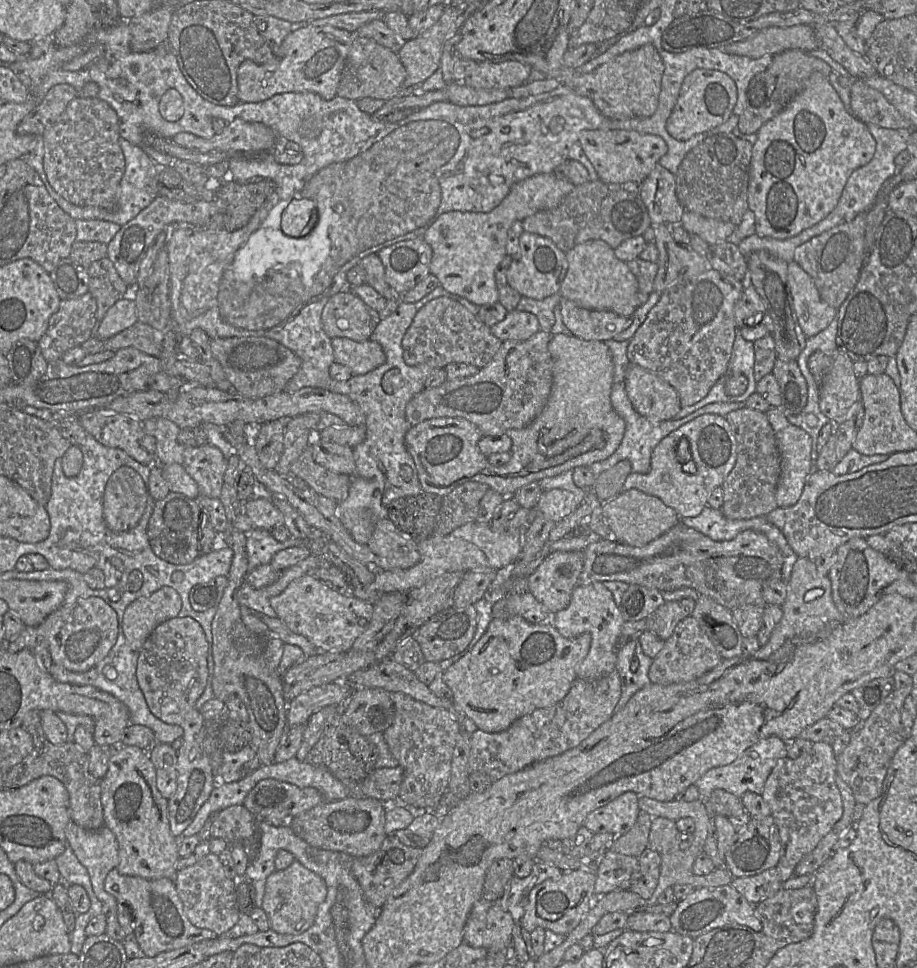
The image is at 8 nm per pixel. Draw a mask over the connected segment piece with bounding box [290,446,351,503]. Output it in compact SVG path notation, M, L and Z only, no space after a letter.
M310 446L291 465L290 474L304 480L317 493L338 503L348 496L350 476L332 472L317 463Z

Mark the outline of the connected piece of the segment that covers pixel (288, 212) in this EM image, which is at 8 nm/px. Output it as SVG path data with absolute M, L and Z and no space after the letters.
M293 199L282 213L281 230L289 237L306 236L318 222L318 208L313 200Z

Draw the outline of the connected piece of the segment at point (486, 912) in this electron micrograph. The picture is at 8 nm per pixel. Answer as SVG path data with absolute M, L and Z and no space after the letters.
M537 861L532 869L532 872L524 878L513 876L505 887L503 895L494 900L486 900L483 896L474 904L465 928L463 942L472 947L482 947L488 951L498 951L503 949L511 949L513 945L513 931L524 915L524 907L527 903L527 898L537 885L541 884L552 877L560 877L562 870L558 867Z

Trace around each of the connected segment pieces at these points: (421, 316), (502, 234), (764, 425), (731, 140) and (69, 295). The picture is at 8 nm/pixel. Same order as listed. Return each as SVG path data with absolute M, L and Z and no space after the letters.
M438 297L426 303L415 315L402 340L406 364L425 364L444 368L451 363L470 364L478 369L488 365L501 346L490 327L480 321L459 302L447 297Z
M538 174L515 183L501 203L488 213L449 211L439 215L422 236L432 249L430 274L437 277L440 286L447 292L477 306L497 303L499 294L495 272L506 256L506 240L510 227L514 222L523 221L539 211L555 208L574 187L569 181L558 179L553 174Z
M744 407L725 416L737 444L736 462L722 484L721 511L729 519L765 517L778 507L776 489L781 474L781 456L774 430L765 412Z
M734 133L711 135L691 149L675 174L675 195L685 211L738 226L748 210L749 168L753 145Z
M69 257L54 267L49 275L61 300L76 299L89 292L87 269L74 263Z

